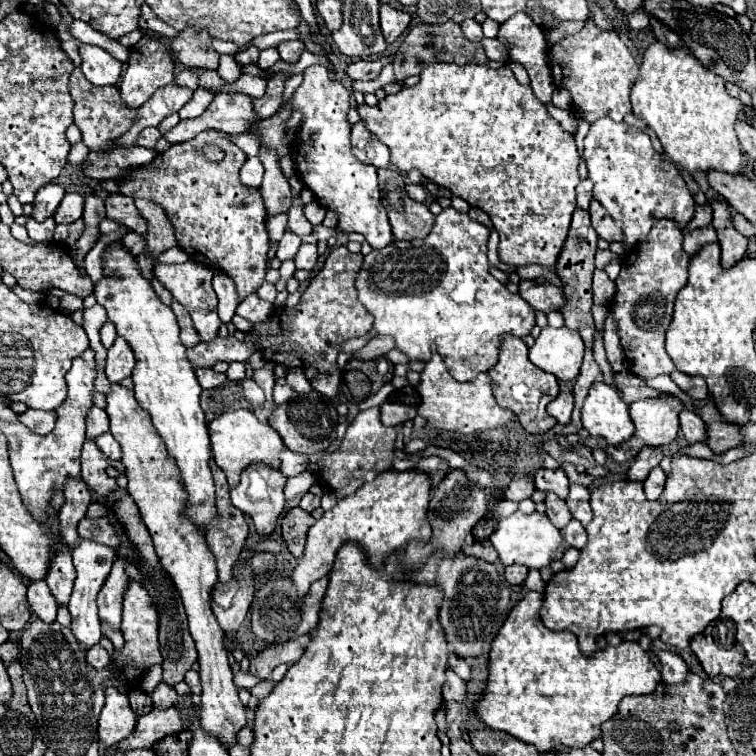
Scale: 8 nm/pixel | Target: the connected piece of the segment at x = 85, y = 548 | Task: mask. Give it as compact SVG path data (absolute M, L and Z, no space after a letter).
M80 539L78 547L74 547L72 551L74 555L74 567L76 567L76 583L74 583L74 591L72 591L72 597L70 597L70 603L68 603L68 611L72 615L72 623L70 623L70 629L76 637L76 641L80 643L82 651L88 651L90 647L94 647L100 637L102 637L102 631L100 631L100 619L98 619L98 605L96 605L96 595L100 591L100 587L104 585L108 573L110 573L110 565L114 563L114 549L106 547L106 545L100 545L100 543L94 543L94 541L86 541L86 539Z

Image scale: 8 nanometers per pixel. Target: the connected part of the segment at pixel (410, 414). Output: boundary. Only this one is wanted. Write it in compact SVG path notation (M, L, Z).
M384 403L380 407L380 411L382 411L382 423L386 427L396 427L396 425L416 417L416 409L414 407L400 405L400 403Z

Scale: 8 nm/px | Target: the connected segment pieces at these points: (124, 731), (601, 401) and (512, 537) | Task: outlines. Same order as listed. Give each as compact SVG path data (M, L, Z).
M108 687L104 695L106 695L106 703L98 721L98 737L100 737L100 743L108 747L132 735L138 717L132 711L126 693L120 693L118 689Z
M594 383L590 387L590 393L582 407L582 425L592 437L602 437L608 445L620 445L634 433L634 425L628 415L628 405L622 401L616 387L610 387L606 383Z
M520 511L512 513L510 517L504 517L498 521L496 531L488 537L490 543L494 545L494 549L500 555L500 561L504 565L526 565L530 569L542 569L548 567L552 561L562 559L564 551L568 549L568 543L564 541L564 537L560 535L560 531L550 523L550 519L542 513L530 513L524 515Z

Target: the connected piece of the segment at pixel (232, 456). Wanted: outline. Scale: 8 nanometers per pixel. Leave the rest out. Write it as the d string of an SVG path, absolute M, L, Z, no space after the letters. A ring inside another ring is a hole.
M248 409L228 411L220 417L216 417L208 425L208 429L210 429L210 439L212 439L214 461L226 473L230 487L236 487L240 483L240 473L254 463L272 465L276 469L280 467L280 451L284 449L280 435L268 423L258 421L252 411L248 411Z

